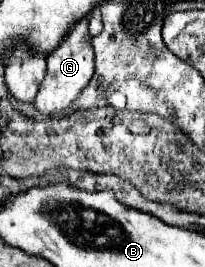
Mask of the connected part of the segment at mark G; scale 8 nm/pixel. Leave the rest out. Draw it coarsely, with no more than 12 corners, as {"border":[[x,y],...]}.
{"border":[[84,18],[46,56],[34,100],[44,116],[66,114],[94,74]]}

